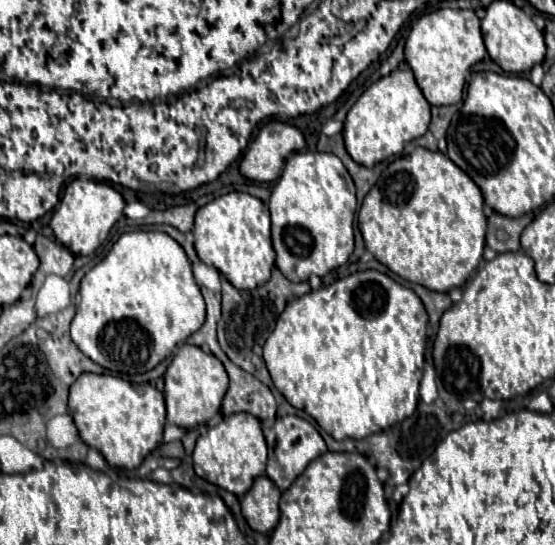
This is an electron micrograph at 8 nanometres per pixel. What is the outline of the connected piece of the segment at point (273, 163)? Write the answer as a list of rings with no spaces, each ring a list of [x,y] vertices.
[[[271,121],[271,127],[261,127],[253,143],[243,153],[239,171],[251,181],[271,183],[281,175],[285,159],[303,147],[305,139],[295,125]]]

